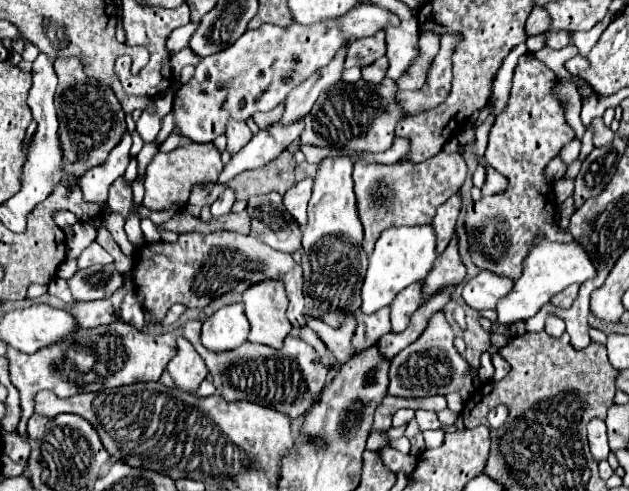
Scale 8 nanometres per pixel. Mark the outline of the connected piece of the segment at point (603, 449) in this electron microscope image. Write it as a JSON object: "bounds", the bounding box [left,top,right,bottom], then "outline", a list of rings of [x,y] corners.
{"bounds":[588,420,610,462],"outline":[[[590,420],[588,424],[588,442],[590,442],[590,452],[596,458],[596,462],[600,460],[608,460],[610,454],[610,446],[608,446],[608,434],[604,434],[606,424],[602,420]]]}

